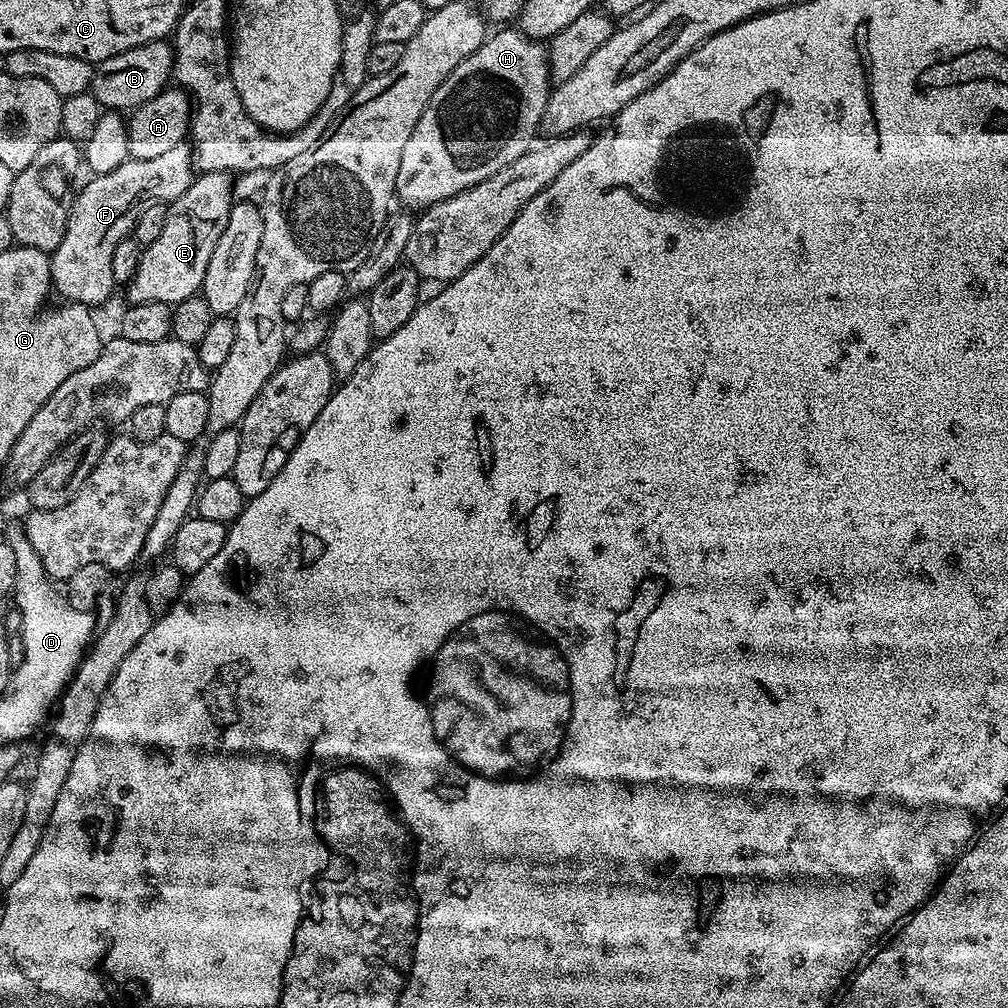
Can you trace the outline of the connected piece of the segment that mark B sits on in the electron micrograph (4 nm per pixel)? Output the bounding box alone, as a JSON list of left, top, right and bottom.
[90,39,173,110]

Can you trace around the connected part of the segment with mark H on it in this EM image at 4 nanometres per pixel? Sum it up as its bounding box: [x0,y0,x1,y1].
[396,26,550,210]

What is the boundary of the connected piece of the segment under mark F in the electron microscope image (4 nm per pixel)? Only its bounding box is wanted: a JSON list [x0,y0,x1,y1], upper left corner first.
[50,143,194,306]

